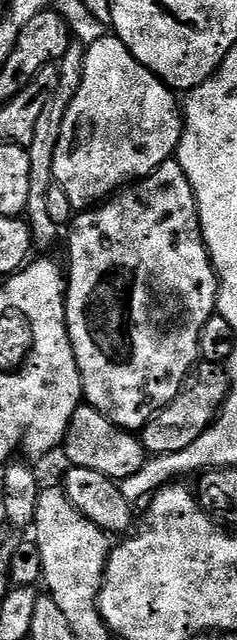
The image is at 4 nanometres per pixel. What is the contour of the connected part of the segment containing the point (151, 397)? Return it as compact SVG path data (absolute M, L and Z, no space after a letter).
M172 158L164 165L157 167L145 179L129 184L101 205L81 212L69 224L68 230L70 230L70 267L68 263L66 328L80 369L82 394L89 406L104 413L104 417L112 420L117 427L123 427L125 431L141 432L147 421L154 418L159 411L163 411L178 396L180 389L186 383L186 378L199 362L200 333L204 325L208 325L210 318L215 315L218 305L218 274L214 271L214 262L211 261L206 243L202 239L196 193L177 158Z

